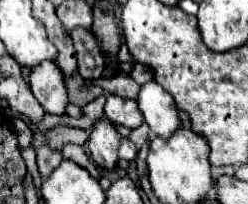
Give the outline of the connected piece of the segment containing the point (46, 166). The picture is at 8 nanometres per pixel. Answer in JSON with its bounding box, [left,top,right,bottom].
[32,131,62,179]

